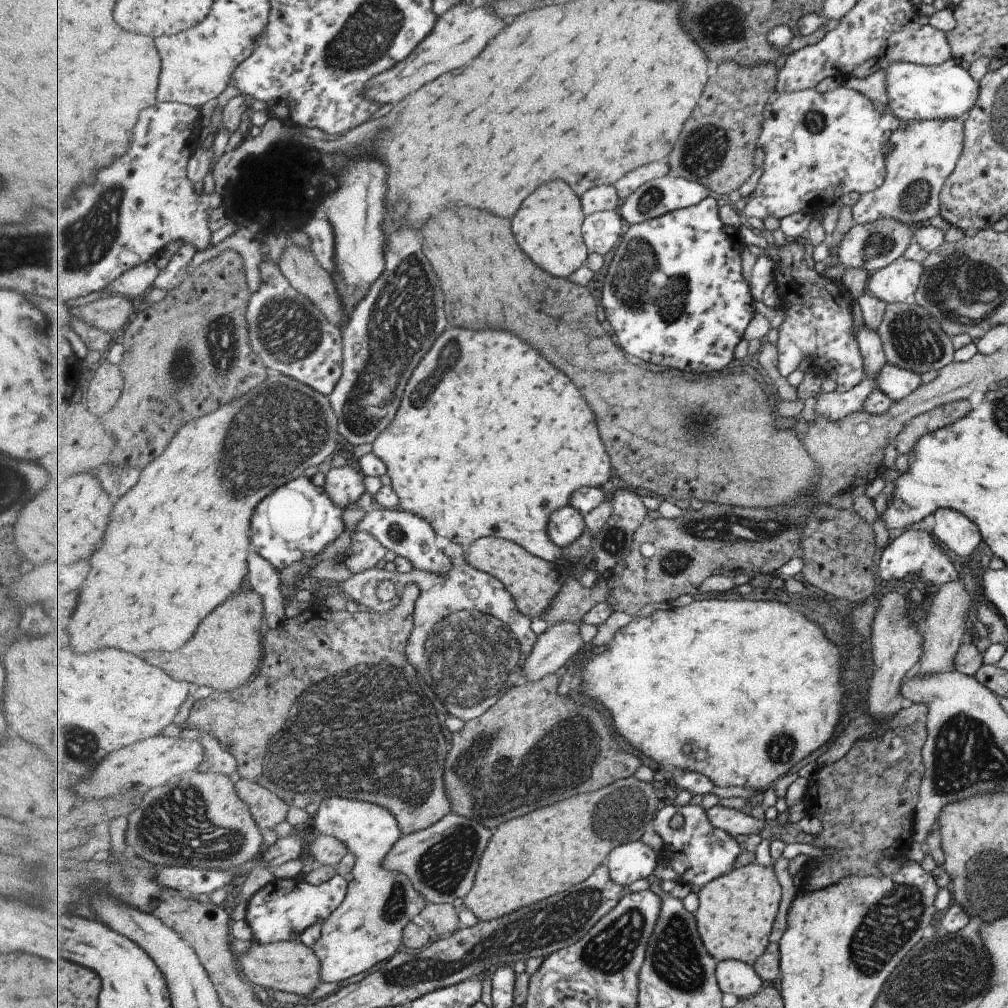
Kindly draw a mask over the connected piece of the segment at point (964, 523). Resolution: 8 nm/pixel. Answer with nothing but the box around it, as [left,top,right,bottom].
[931,508,982,558]

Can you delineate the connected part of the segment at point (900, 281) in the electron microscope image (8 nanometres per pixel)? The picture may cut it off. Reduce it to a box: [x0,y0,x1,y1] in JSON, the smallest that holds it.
[866,257,923,304]

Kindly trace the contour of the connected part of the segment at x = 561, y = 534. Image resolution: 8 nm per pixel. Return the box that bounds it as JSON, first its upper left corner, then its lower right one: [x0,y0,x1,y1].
[547,505,587,549]

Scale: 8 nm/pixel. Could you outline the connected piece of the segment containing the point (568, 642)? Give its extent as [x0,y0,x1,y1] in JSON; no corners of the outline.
[523,624,583,682]

